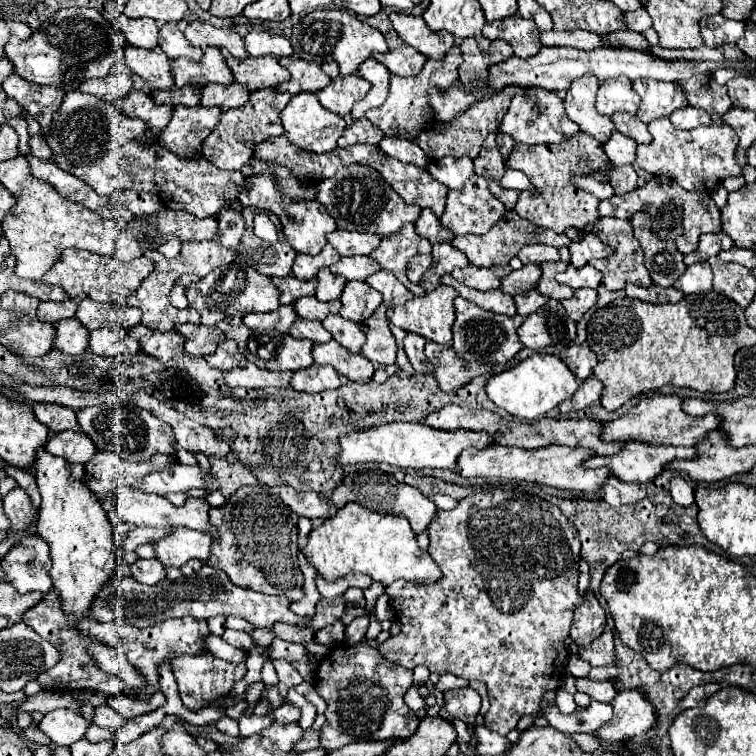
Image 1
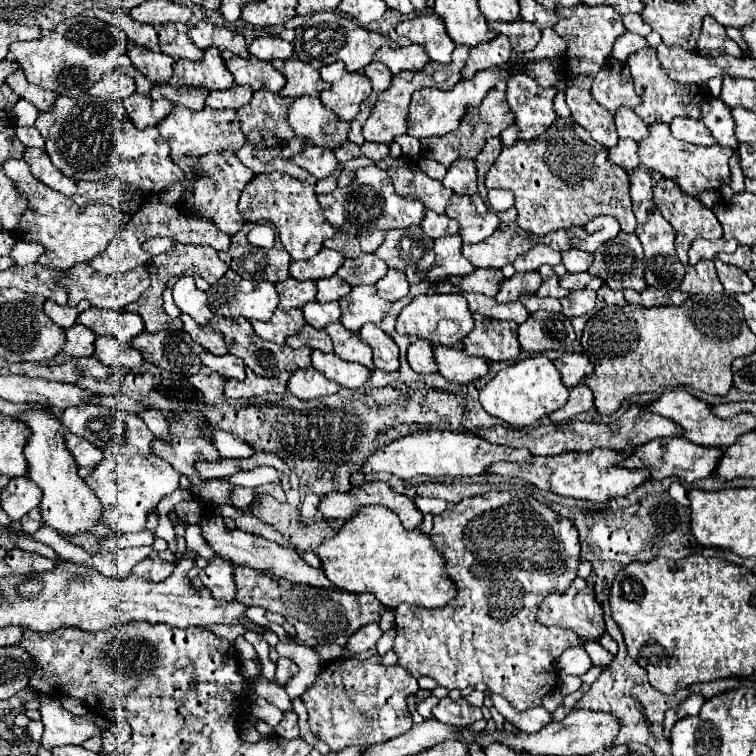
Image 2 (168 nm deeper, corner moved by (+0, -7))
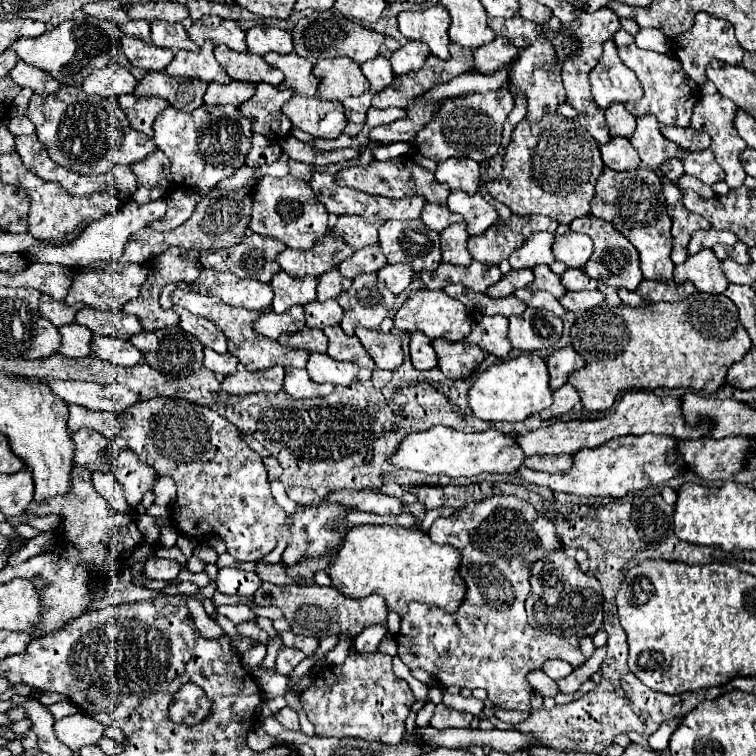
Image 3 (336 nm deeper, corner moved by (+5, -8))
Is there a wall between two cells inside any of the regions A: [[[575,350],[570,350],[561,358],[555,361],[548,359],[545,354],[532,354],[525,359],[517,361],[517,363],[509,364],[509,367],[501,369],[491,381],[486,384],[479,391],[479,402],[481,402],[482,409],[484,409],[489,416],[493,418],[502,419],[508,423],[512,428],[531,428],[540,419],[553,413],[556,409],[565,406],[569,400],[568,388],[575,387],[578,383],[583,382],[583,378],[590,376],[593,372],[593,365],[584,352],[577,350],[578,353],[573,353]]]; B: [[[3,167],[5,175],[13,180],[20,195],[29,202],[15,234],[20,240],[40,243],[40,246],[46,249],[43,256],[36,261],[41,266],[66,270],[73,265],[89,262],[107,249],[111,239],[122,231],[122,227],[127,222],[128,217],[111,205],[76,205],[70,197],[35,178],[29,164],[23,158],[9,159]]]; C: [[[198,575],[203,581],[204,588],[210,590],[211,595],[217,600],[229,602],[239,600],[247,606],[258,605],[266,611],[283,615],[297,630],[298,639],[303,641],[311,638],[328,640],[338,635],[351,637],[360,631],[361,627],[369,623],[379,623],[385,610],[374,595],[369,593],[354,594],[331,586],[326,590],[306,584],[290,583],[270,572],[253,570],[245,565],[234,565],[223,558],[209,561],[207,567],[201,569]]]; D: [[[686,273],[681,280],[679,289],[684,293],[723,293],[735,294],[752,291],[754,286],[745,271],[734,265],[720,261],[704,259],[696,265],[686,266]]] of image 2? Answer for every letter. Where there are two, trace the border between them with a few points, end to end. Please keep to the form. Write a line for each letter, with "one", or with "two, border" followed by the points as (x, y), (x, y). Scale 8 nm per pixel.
A: two, border (554, 361), (553, 363), (560, 378), (567, 388)
B: one
C: two, border (234, 565), (232, 575), (237, 599)
D: two, border (714, 260), (716, 275), (724, 291)

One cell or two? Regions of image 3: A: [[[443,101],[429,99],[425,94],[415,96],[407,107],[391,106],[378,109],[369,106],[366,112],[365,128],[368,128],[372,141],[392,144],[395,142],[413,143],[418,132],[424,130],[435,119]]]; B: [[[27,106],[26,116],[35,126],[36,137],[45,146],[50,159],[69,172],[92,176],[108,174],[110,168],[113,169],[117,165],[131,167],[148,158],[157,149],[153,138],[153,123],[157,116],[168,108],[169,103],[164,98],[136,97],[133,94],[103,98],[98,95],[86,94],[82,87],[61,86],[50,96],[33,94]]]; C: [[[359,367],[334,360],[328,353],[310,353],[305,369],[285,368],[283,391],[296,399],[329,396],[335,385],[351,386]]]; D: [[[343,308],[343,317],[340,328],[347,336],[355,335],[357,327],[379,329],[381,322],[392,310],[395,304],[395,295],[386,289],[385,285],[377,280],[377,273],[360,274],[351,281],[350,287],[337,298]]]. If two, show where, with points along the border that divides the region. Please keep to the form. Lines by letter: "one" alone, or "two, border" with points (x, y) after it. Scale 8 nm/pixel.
A: two, border (404, 108), (405, 114), (403, 117), (390, 120), (384, 124), (375, 125), (369, 131)
B: two, border (119, 97), (118, 105), (127, 118), (129, 125), (133, 129), (152, 137)
C: two, border (305, 368), (307, 374), (314, 381), (318, 383), (329, 382), (334, 385)
D: one

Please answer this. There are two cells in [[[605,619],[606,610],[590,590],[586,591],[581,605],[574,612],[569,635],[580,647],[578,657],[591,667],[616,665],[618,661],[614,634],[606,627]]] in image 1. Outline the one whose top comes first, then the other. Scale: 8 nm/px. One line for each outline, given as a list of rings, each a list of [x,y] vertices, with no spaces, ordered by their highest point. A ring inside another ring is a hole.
[[[590,590],[586,591],[581,605],[574,612],[569,631],[573,642],[579,647],[589,647],[606,629],[605,619],[606,610]]]
[[[606,627],[589,647],[580,647],[578,657],[591,667],[616,665],[618,658],[614,646],[614,634]]]

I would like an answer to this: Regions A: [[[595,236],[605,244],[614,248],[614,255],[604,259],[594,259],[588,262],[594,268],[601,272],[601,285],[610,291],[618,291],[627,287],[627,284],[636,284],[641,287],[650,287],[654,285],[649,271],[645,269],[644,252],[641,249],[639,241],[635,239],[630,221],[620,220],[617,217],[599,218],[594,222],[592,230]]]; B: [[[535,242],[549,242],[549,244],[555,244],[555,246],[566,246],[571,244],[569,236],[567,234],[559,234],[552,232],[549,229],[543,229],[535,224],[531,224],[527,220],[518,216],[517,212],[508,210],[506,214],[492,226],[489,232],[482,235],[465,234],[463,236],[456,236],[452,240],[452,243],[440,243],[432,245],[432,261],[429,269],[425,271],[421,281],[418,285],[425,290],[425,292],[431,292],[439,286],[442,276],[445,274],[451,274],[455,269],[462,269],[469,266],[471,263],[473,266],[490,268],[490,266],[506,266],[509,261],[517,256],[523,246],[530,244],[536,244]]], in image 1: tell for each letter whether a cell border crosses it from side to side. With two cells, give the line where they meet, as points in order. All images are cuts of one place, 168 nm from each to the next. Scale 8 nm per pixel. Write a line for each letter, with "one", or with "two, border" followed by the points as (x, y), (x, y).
A: one
B: two, border (452, 243), (461, 252), (469, 263)

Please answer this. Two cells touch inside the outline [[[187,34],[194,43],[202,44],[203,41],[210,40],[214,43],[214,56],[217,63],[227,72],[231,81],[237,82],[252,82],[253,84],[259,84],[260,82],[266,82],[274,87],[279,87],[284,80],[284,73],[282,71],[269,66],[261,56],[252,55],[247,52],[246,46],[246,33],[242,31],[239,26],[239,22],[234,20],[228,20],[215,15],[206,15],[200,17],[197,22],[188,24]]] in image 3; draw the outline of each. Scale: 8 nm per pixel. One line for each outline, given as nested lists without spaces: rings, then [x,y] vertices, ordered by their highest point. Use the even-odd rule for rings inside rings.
[[[206,15],[197,22],[188,24],[187,34],[197,44],[210,40],[214,45],[225,44],[234,52],[247,52],[246,33],[240,28],[239,22],[234,20]]]
[[[225,44],[215,45],[213,52],[217,63],[227,72],[231,81],[253,84],[266,82],[279,87],[284,80],[284,73],[269,66],[261,56],[252,55],[250,52],[234,52]]]

